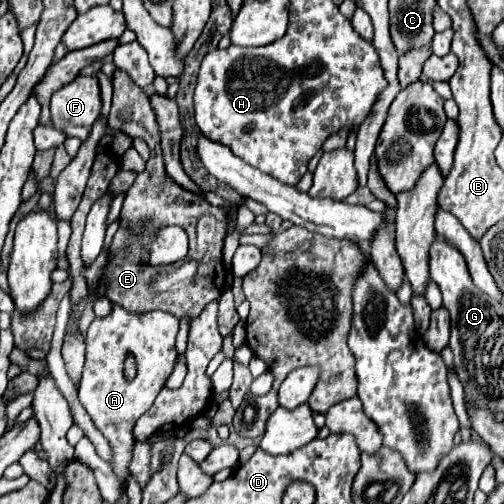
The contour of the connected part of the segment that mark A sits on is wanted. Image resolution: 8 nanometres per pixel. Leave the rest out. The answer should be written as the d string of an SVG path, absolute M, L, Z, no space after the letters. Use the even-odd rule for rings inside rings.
M113 304L113 310L105 318L95 318L87 330L87 360L83 368L83 378L79 384L79 400L93 424L107 438L113 458L111 468L125 484L129 474L129 464L133 458L133 426L137 418L147 412L165 386L175 358L175 336L179 330L179 320L167 312L149 312L149 314L129 314L119 304ZM131 352L137 358L137 376L127 382L123 378L123 360L125 354Z

